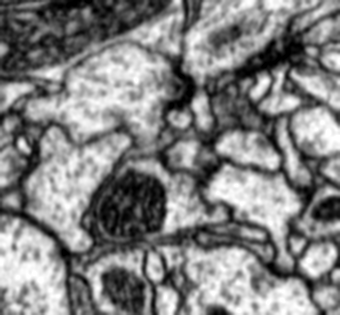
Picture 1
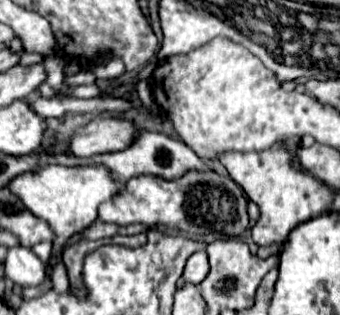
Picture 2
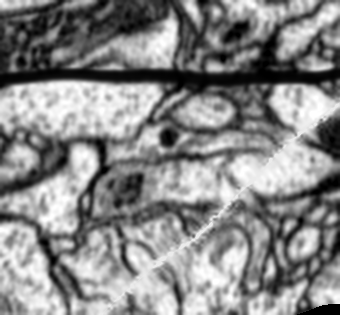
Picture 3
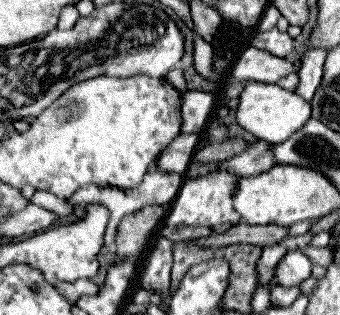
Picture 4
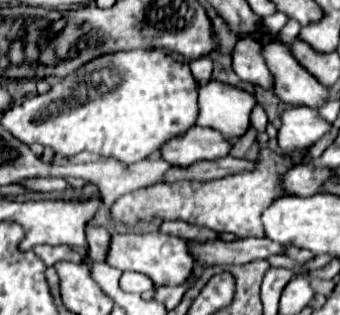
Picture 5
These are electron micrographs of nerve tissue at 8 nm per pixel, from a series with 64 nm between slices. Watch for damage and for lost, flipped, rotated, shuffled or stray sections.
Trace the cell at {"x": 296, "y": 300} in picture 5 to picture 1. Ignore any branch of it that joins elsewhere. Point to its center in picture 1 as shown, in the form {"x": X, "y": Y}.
{"x": 320, "y": 257}

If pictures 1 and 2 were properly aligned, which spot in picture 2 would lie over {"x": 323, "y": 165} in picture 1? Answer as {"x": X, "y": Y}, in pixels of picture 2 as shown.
{"x": 7, "y": 165}

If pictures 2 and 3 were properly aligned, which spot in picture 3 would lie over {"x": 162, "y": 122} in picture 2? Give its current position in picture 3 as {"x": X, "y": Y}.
{"x": 170, "y": 103}

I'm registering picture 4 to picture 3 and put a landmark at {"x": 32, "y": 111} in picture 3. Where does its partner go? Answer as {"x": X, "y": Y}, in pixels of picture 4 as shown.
{"x": 38, "y": 169}

